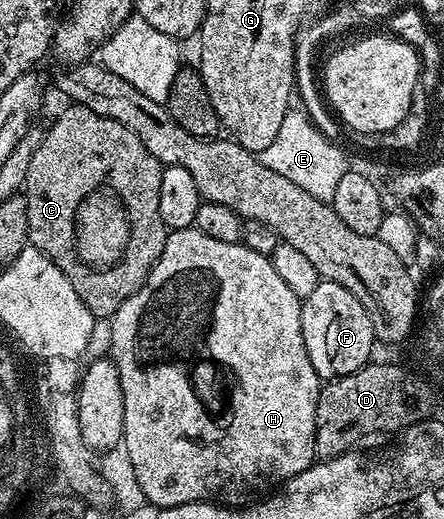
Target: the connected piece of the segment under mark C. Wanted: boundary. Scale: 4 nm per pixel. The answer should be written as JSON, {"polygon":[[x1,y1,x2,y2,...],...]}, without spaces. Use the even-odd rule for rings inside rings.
{"polygon":[[71,105,67,108,69,108,68,111,61,112,56,117,55,124,48,131,46,129,40,141,40,147,33,153,33,159,29,164,28,175,37,175,37,177,27,177,26,183,35,183,35,185,25,185,28,209,27,242,47,255,63,271,65,277,72,283,78,297,91,310,96,320,107,321,117,313,117,309,121,309,121,305,125,305,125,301,129,301,129,297,133,297,147,284,149,273,157,265,167,244,169,232,161,221,161,177,164,166,157,161,157,158,153,157,153,154,149,153,149,149,145,149,137,136,134,136,125,125,109,120,108,117,98,116,97,113,93,113,83,106],[75,151,77,153,83,153,83,151,99,153,97,157,109,157,111,163,115,157,115,163,117,163,115,167,119,167,119,163,121,163,121,175,113,175,113,167,105,175,65,175,69,155,73,155],[95,179,101,179,101,181,115,179,115,195,125,207,125,237,129,241,125,261,123,261,123,267,119,267,119,271,110,270,107,275,91,275,90,270,83,271,83,267,79,263,75,263,75,258,72,256,72,245,69,242,70,239,99,239,97,229,93,231,93,227,91,227,91,209,89,209,91,205,89,203,87,203,87,213,85,213,89,217,79,219,79,223,73,223,73,201,77,201,73,197,85,193,87,183,93,183],[73,183,79,183,83,189,67,189,65,187,65,185,73,185]]}

